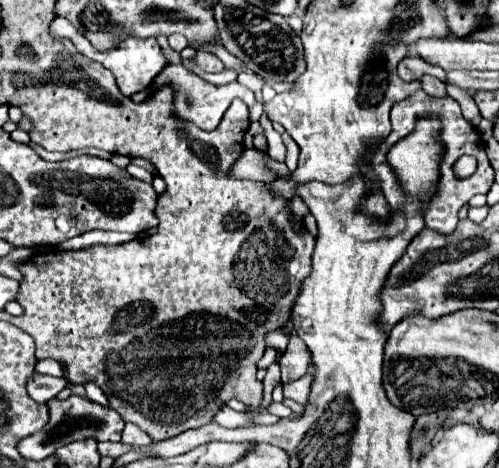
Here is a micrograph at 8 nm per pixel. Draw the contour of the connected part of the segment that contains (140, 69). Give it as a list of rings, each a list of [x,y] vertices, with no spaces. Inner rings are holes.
[[[57,17],[57,19],[51,23],[51,33],[53,33],[53,35],[59,35],[59,37],[71,39],[79,53],[83,53],[83,55],[89,57],[89,59],[99,61],[101,65],[107,65],[107,69],[115,75],[115,81],[117,81],[119,91],[121,91],[125,97],[131,97],[131,95],[143,91],[145,87],[149,87],[151,81],[169,65],[169,59],[163,55],[163,51],[161,51],[161,47],[159,47],[159,43],[157,43],[155,37],[149,37],[149,39],[129,37],[127,41],[121,41],[115,49],[99,51],[99,49],[95,49],[95,47],[71,25],[71,21],[67,21],[67,19],[63,19],[63,17]]]

